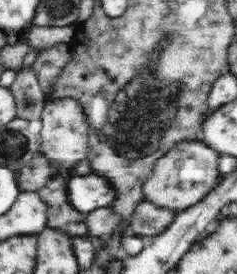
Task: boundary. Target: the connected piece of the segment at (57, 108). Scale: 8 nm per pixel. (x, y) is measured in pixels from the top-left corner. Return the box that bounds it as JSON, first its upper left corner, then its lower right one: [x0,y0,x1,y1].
[40,98,89,168]

